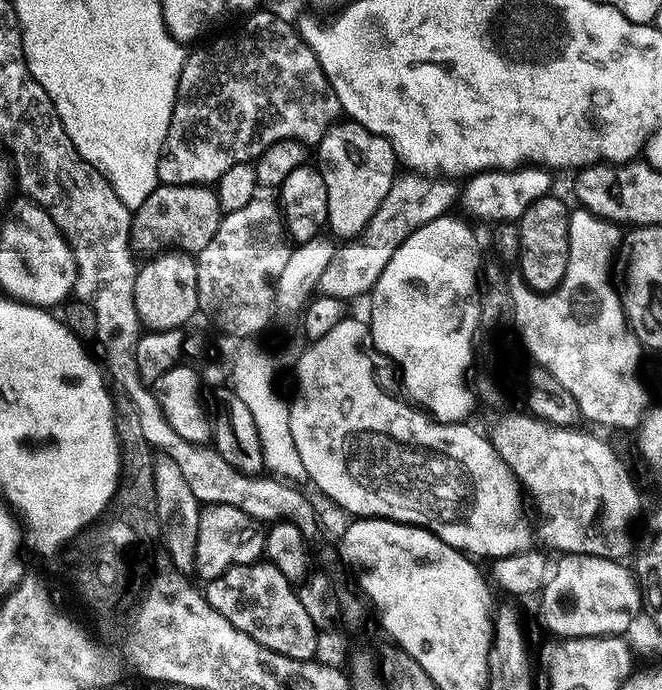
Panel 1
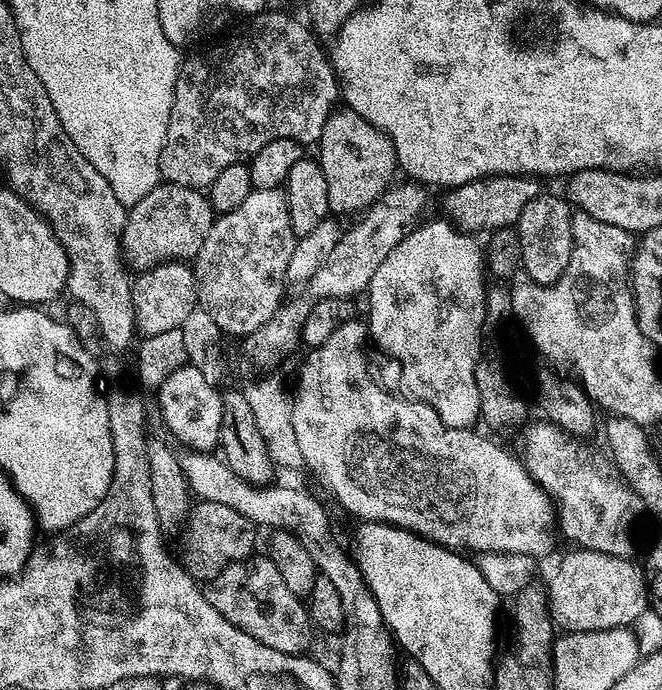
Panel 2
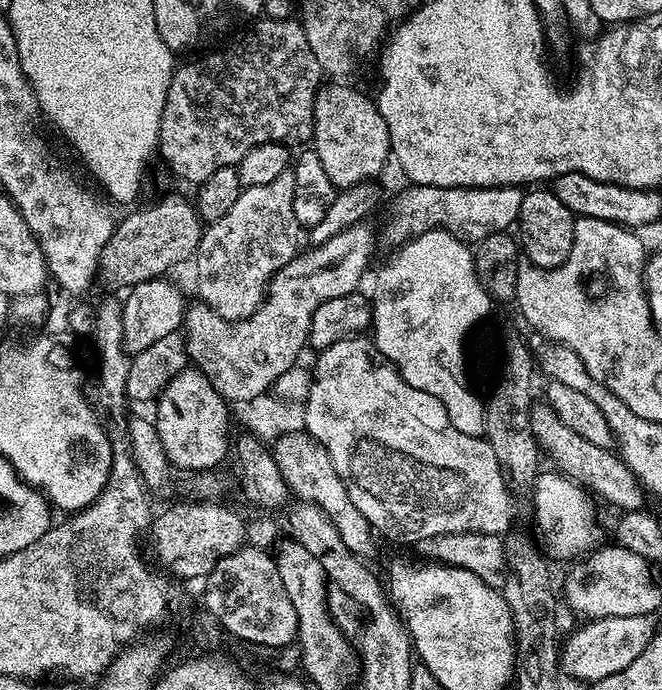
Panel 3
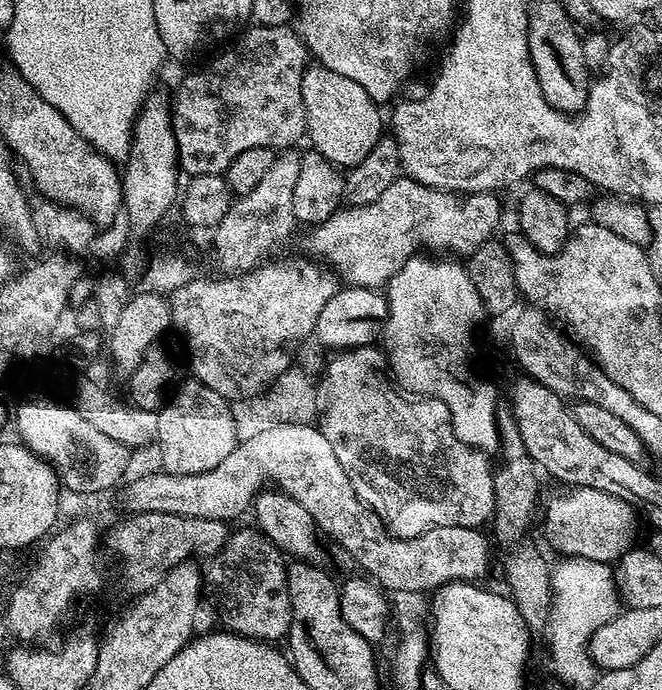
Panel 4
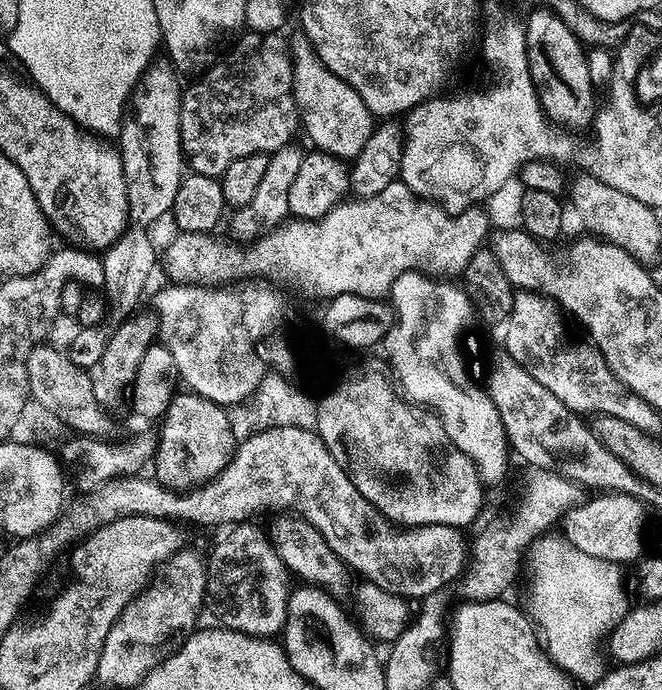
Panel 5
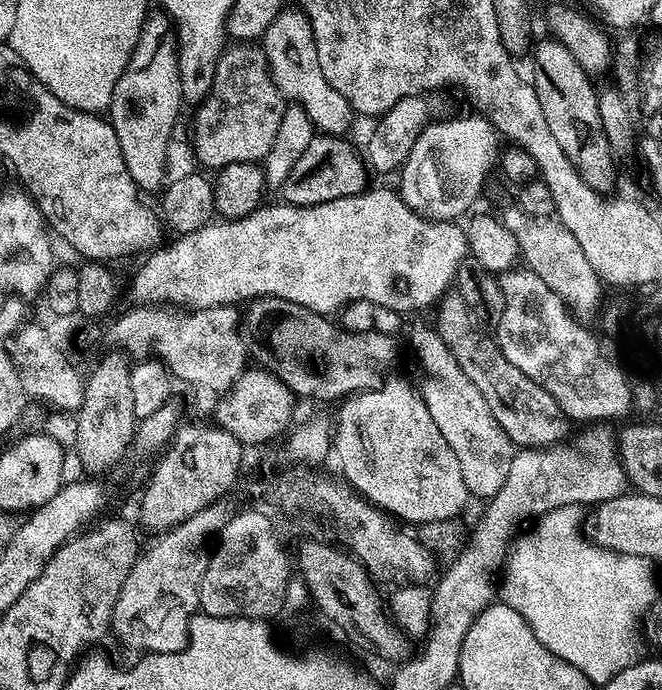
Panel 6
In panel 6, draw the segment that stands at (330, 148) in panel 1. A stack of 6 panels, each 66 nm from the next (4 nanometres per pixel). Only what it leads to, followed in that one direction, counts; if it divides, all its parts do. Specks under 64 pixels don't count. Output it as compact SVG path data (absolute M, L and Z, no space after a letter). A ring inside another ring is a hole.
M285 7L264 32L262 47L266 54L268 72L281 94L286 98L296 96L295 101L304 108L321 133L343 137L344 131L352 124L354 109L322 72L322 66L318 62L318 50L314 46L314 30L310 26L308 15L299 7Z

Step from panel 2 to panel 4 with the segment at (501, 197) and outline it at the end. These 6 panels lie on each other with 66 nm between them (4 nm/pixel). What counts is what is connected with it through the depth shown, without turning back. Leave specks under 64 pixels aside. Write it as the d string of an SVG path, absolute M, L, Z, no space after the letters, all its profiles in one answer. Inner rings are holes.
M397 178L374 202L356 207L341 207L331 218L315 225L309 231L312 233L308 236L308 248L314 255L332 263L331 271L345 285L380 290L387 285L391 276L402 270L406 261L411 260L421 250L433 248L428 250L436 254L455 254L460 258L471 256L472 252L493 239L492 231L495 230L499 220L500 200L492 192L474 192L463 198L457 198L453 193L439 192L437 188L428 188L416 180Z

